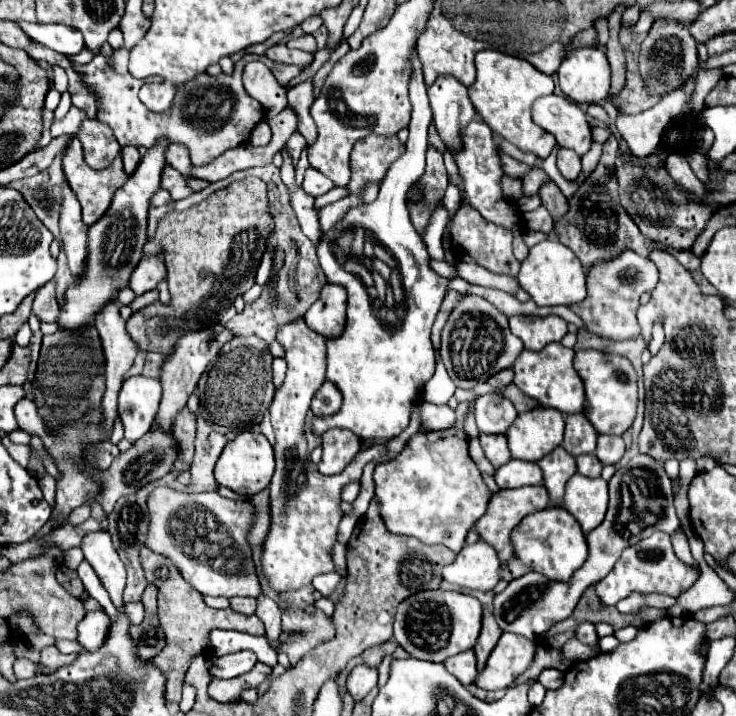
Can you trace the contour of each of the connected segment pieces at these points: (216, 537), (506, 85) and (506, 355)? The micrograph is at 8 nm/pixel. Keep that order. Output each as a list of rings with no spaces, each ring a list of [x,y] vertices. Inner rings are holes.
[[[158,486],[148,496],[146,546],[170,558],[184,580],[204,596],[252,596],[262,594],[248,532],[254,522],[254,506],[222,498],[218,492],[184,494]],[[222,520],[222,522],[220,522]]]
[[[482,50],[476,54],[474,60],[476,60],[476,82],[474,86],[468,88],[474,110],[492,128],[492,132],[502,136],[504,140],[512,142],[520,150],[538,154],[538,158],[542,160],[548,158],[556,146],[556,138],[532,122],[530,110],[536,98],[554,92],[552,76],[542,74],[522,58],[508,56],[496,50]]]
[[[468,294],[460,298],[442,330],[440,356],[458,388],[474,388],[478,382],[486,382],[492,374],[512,368],[522,348],[522,340],[516,338],[508,328],[508,316],[488,300]]]

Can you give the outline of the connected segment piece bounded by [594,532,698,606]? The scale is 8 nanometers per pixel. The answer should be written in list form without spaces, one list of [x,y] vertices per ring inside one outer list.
[[[654,532],[650,538],[640,540],[638,544],[626,548],[612,568],[608,576],[604,576],[594,588],[598,598],[606,606],[616,606],[620,600],[628,598],[632,592],[640,594],[666,594],[672,598],[678,598],[682,592],[686,592],[698,578],[698,572],[690,566],[686,566],[678,556],[674,554],[670,536],[664,532]]]

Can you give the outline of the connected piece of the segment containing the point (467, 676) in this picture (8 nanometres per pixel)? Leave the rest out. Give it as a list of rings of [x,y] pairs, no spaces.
[[[464,650],[462,654],[456,654],[454,658],[446,658],[444,666],[464,686],[472,684],[474,678],[476,678],[476,656],[474,656],[474,650]]]

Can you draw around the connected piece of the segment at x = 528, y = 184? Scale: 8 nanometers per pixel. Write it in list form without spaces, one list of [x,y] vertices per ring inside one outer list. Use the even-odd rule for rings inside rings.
[[[532,168],[532,172],[526,174],[526,178],[522,180],[522,182],[524,182],[524,194],[528,194],[528,196],[538,194],[540,186],[546,184],[548,180],[550,180],[550,178],[548,178],[548,174],[546,174],[542,168]]]

